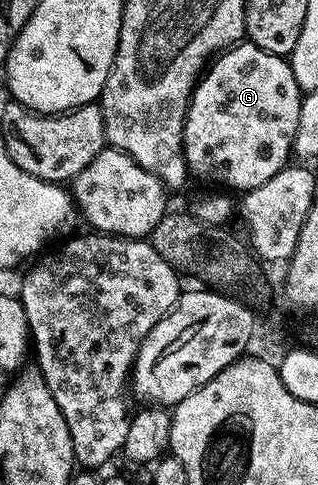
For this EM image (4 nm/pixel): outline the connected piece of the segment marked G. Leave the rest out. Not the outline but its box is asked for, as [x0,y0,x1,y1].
[184,42,302,194]

